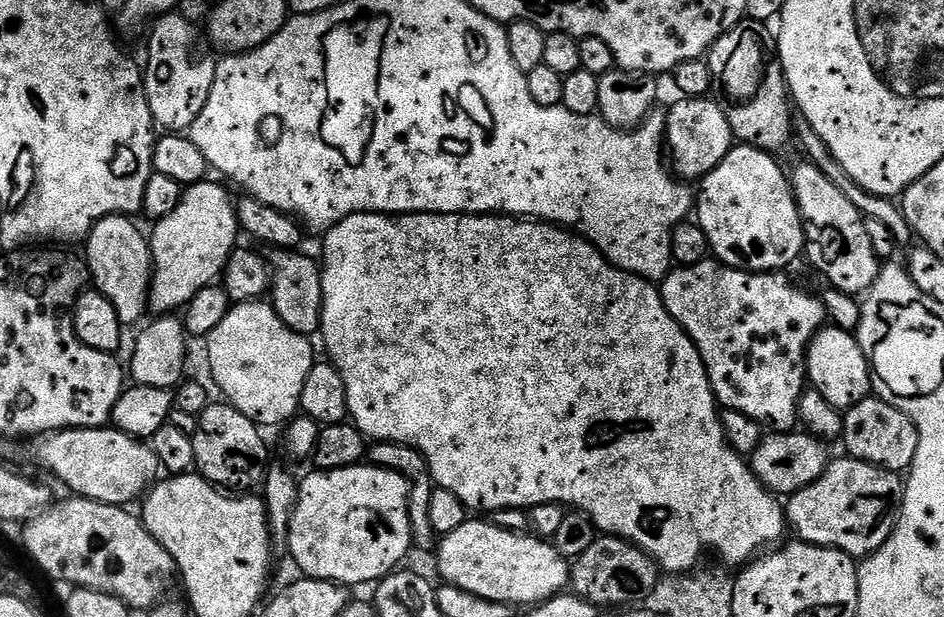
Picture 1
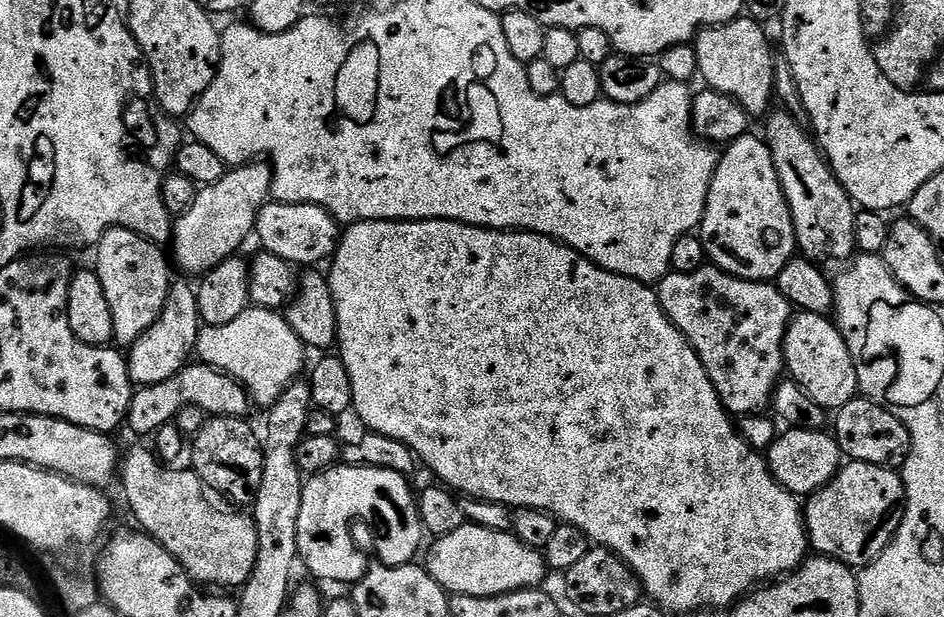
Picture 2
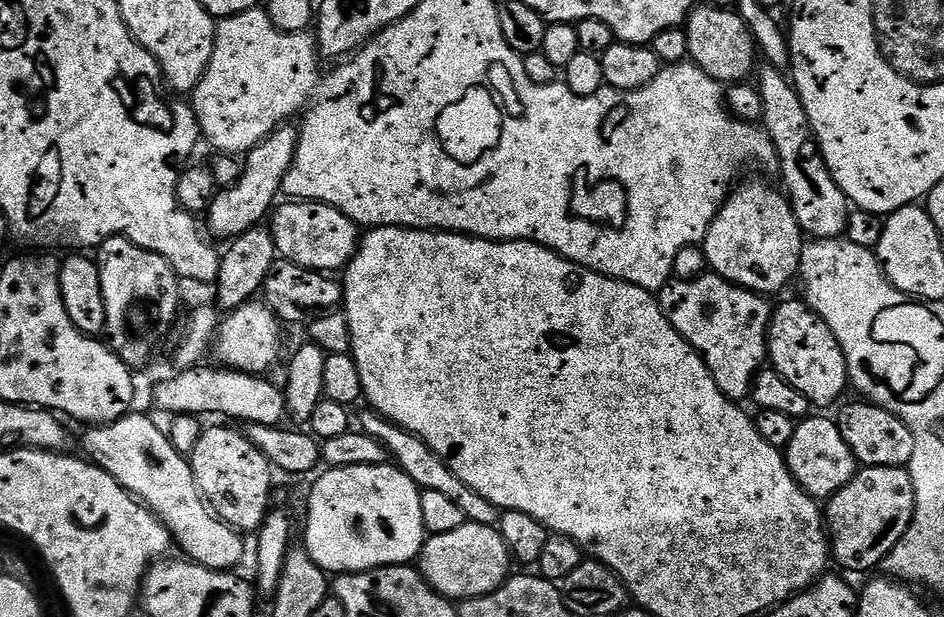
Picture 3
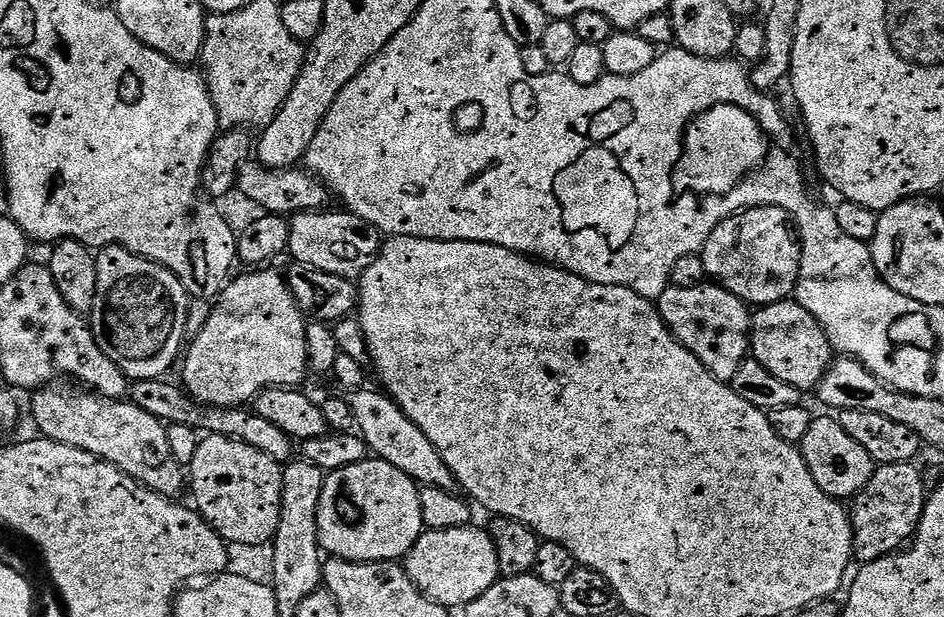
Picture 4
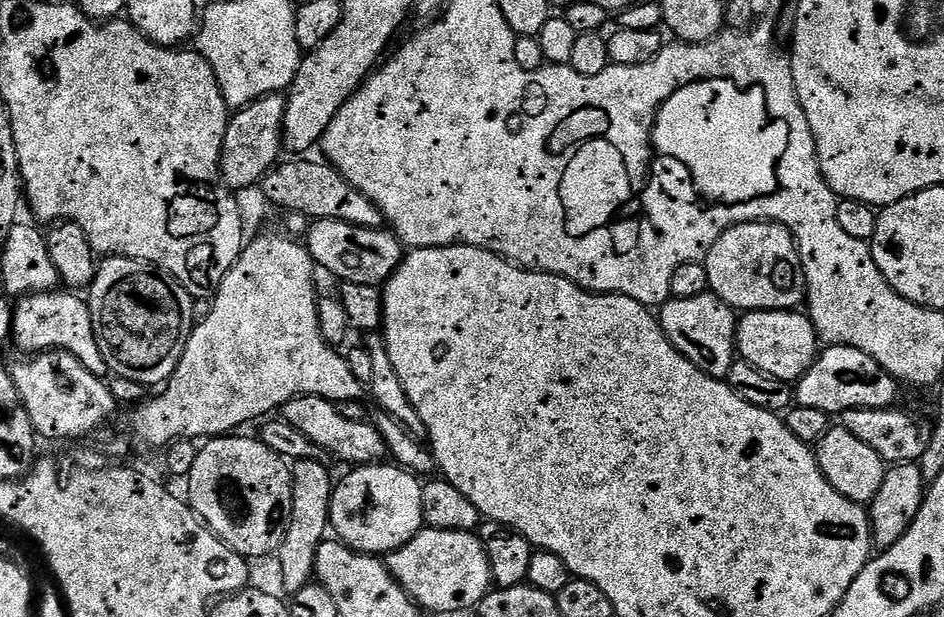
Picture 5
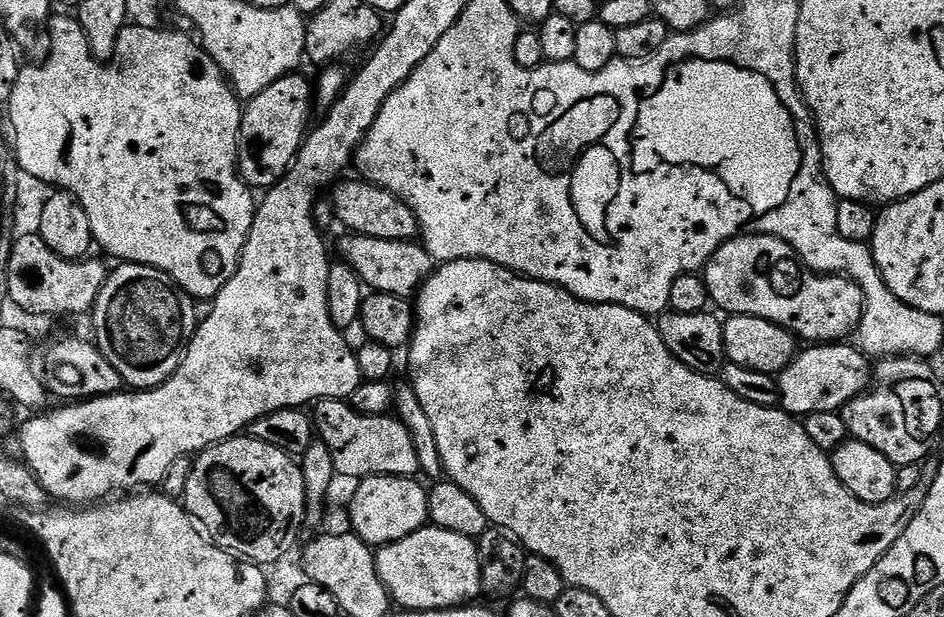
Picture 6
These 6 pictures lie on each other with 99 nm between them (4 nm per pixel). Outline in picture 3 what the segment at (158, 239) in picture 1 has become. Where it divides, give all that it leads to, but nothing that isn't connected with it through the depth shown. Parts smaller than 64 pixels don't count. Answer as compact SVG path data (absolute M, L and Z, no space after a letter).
M285 122L279 128L275 128L265 140L261 140L259 146L247 153L236 184L217 191L215 198L212 199L212 205L208 208L206 228L209 233L213 232L213 234L211 233L213 237L238 237L246 230L257 227L263 221L260 219L264 215L265 219L273 211L274 205L281 195L286 174L294 162L294 154L299 141L299 131L291 123Z

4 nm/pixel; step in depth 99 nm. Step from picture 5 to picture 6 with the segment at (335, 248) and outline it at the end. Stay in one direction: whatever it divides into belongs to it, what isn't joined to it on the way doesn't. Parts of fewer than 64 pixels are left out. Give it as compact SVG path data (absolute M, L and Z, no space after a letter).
M344 234L340 240L339 259L352 267L365 289L405 298L411 297L434 271L434 261L430 254L424 249L423 243L416 240L394 242L386 238Z

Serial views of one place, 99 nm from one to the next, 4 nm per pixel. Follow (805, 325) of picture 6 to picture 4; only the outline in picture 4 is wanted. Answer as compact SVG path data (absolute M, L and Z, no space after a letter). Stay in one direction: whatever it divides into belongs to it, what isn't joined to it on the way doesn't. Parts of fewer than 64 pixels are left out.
M745 208L737 216L726 218L710 234L702 255L709 277L749 306L786 300L796 291L800 277L800 241L792 217L781 208Z

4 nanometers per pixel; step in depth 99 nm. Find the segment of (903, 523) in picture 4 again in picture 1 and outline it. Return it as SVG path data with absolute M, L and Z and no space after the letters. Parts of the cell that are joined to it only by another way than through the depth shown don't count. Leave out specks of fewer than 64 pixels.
M852 457L844 460L833 459L828 469L810 486L793 492L786 500L786 524L797 532L799 539L805 544L817 544L823 548L837 548L847 556L856 560L874 553L889 537L899 513L903 500L903 479L895 472L878 468L870 463Z

